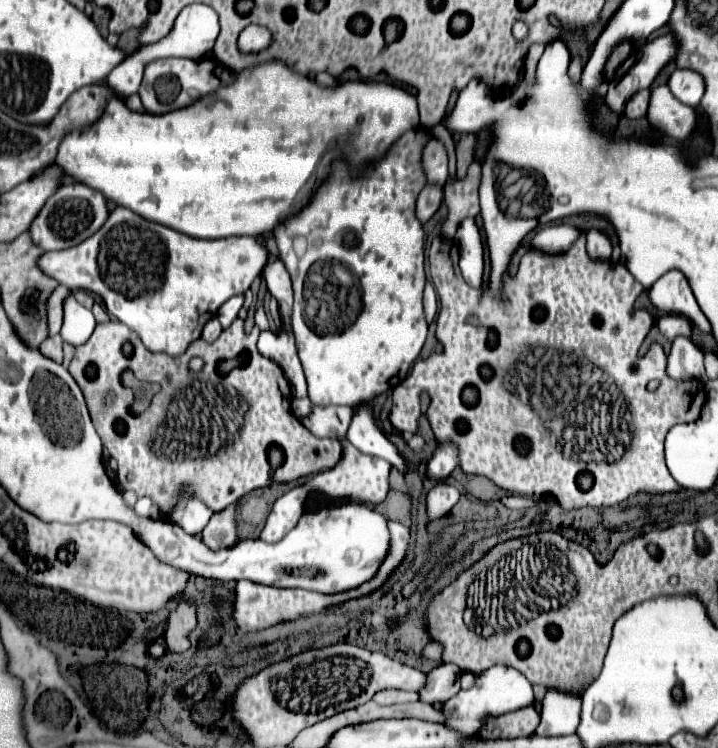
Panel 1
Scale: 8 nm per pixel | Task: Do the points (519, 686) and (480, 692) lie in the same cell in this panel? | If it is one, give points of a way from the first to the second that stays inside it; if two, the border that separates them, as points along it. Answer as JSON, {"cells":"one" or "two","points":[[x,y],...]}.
{"cells":"one","points":[[500,693]]}

